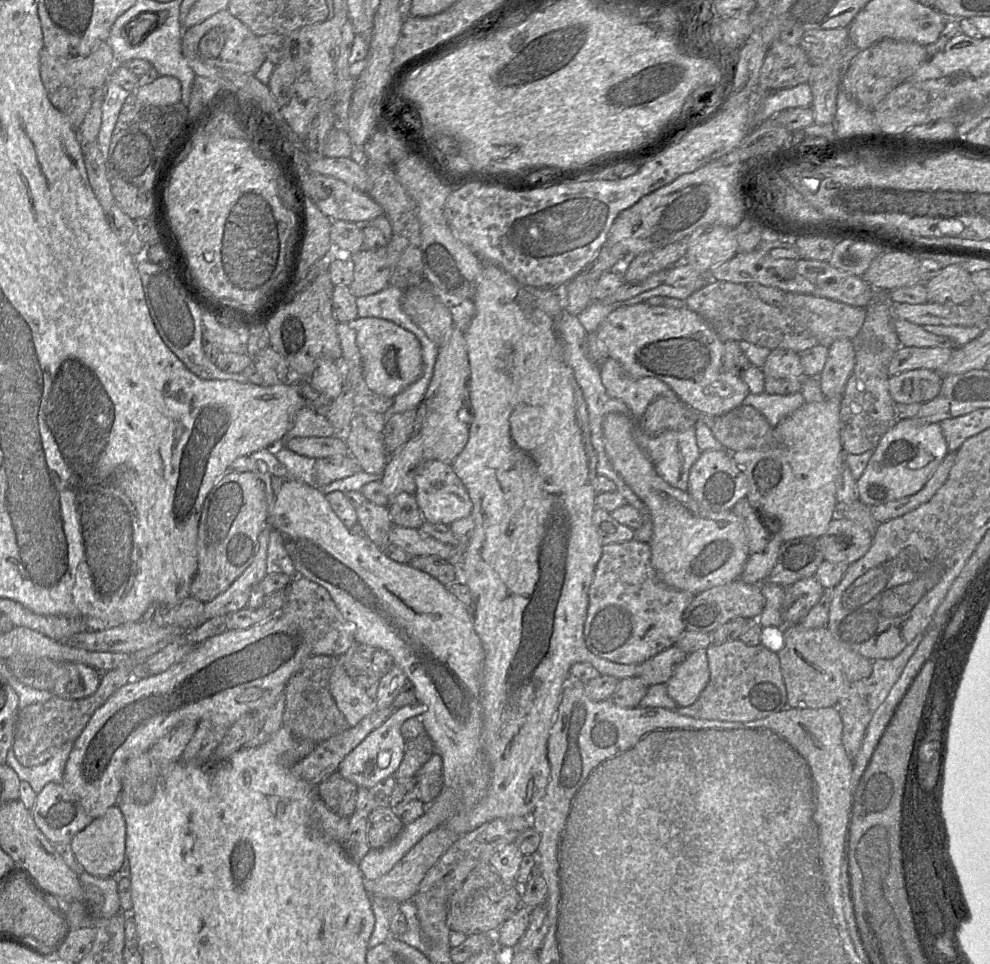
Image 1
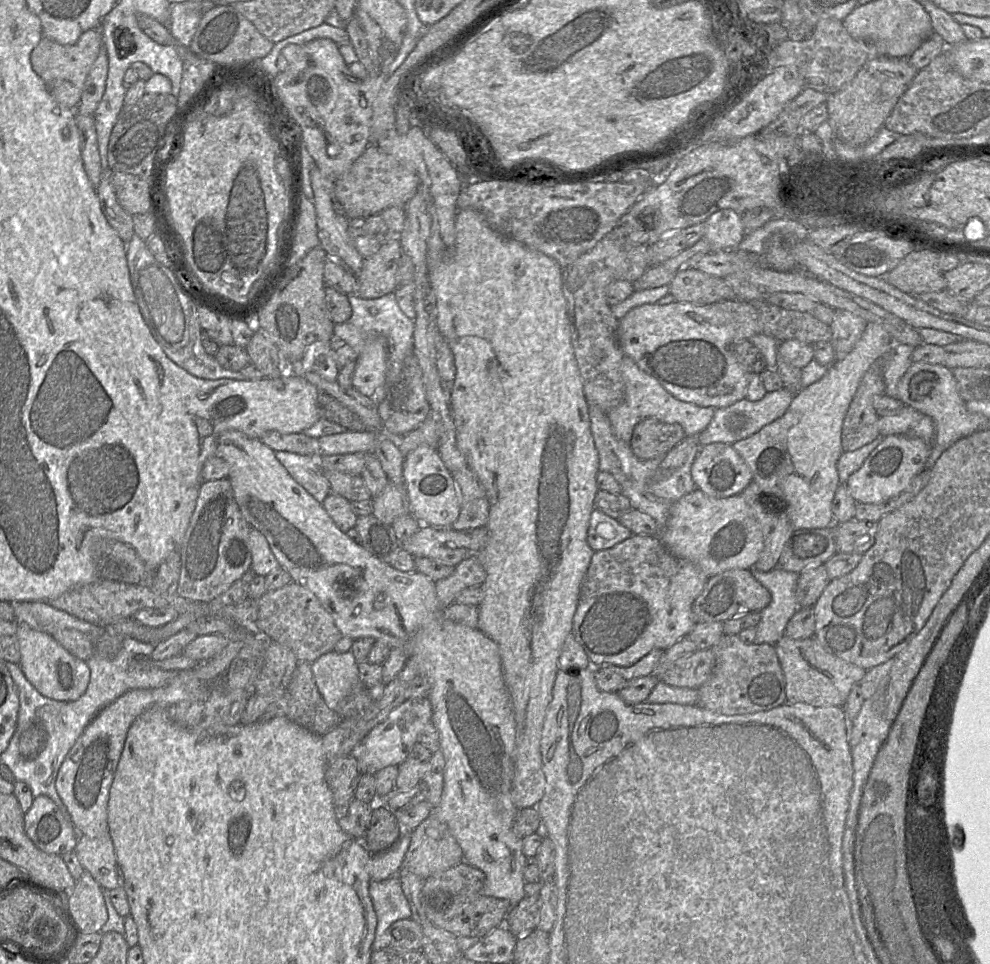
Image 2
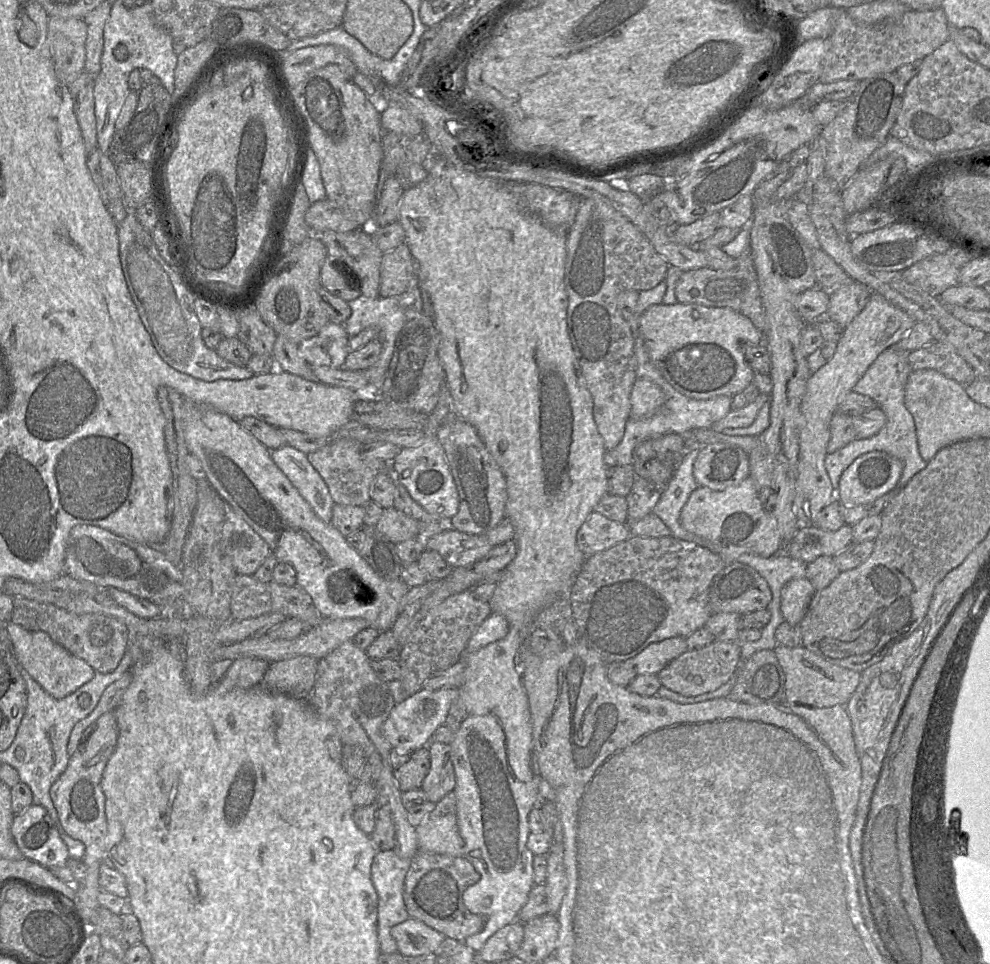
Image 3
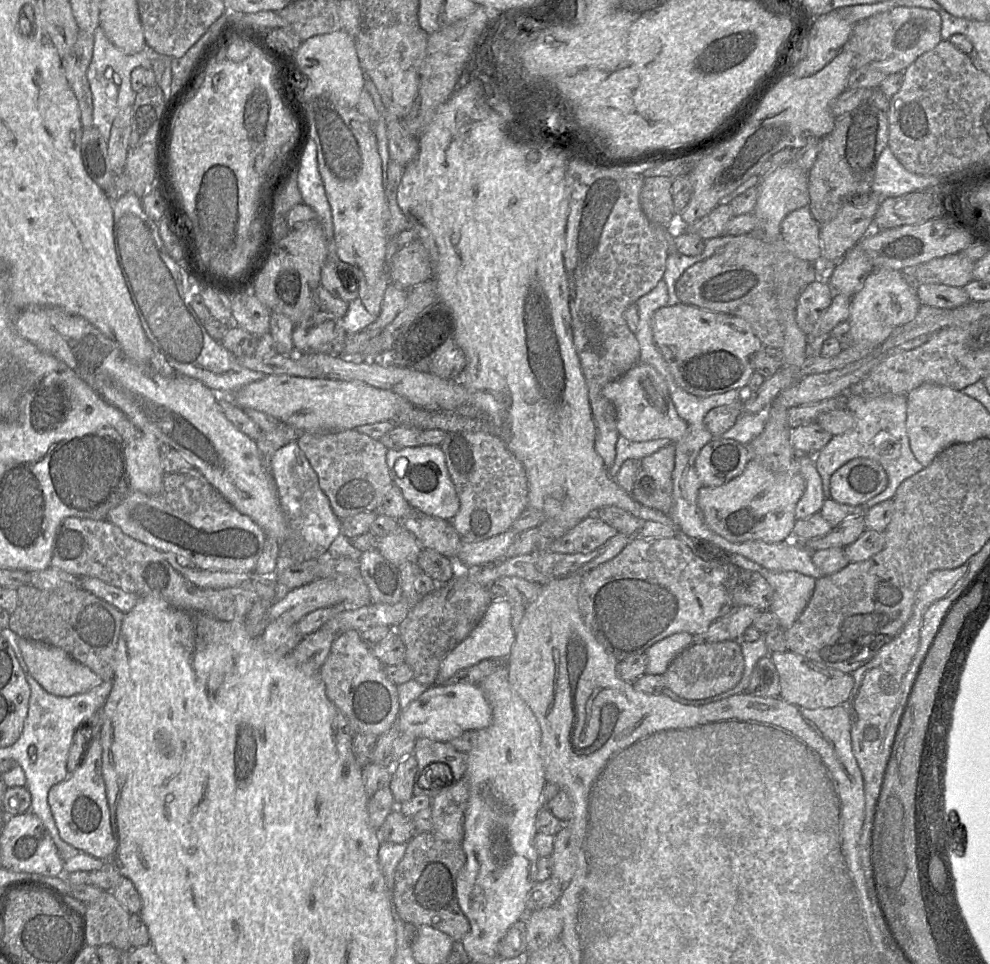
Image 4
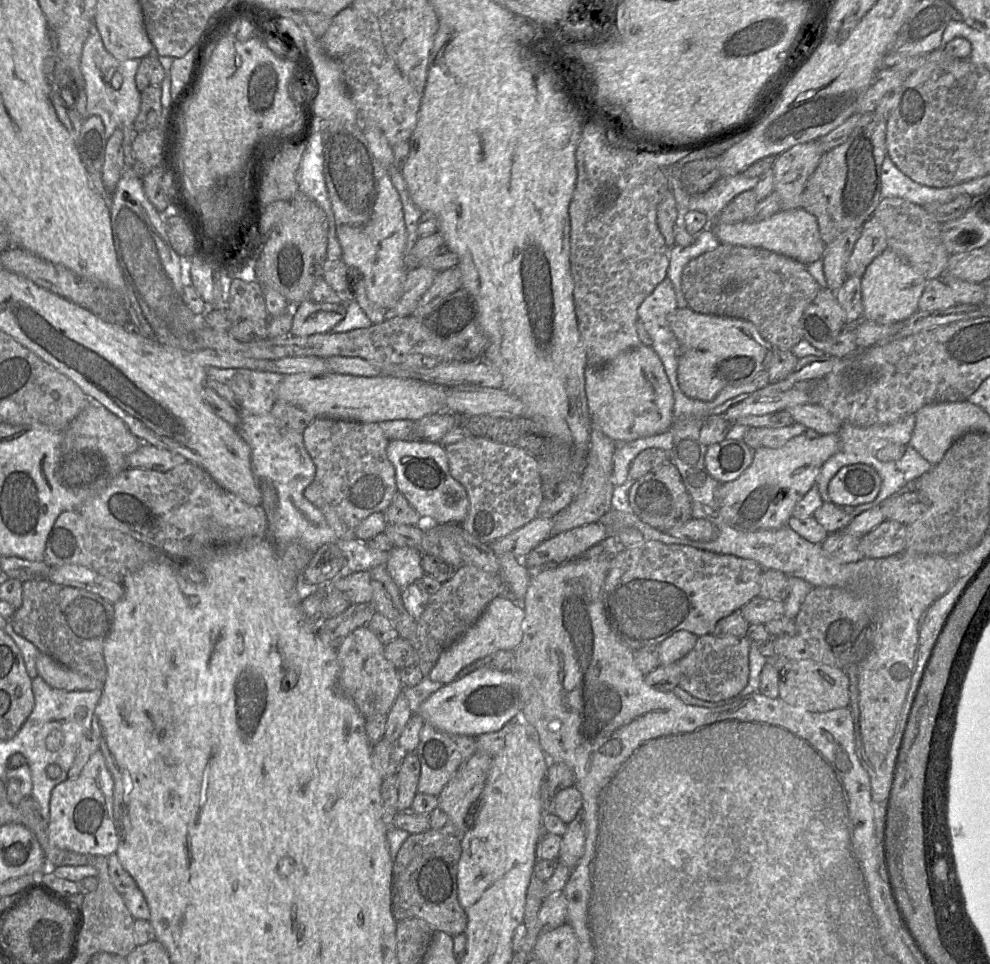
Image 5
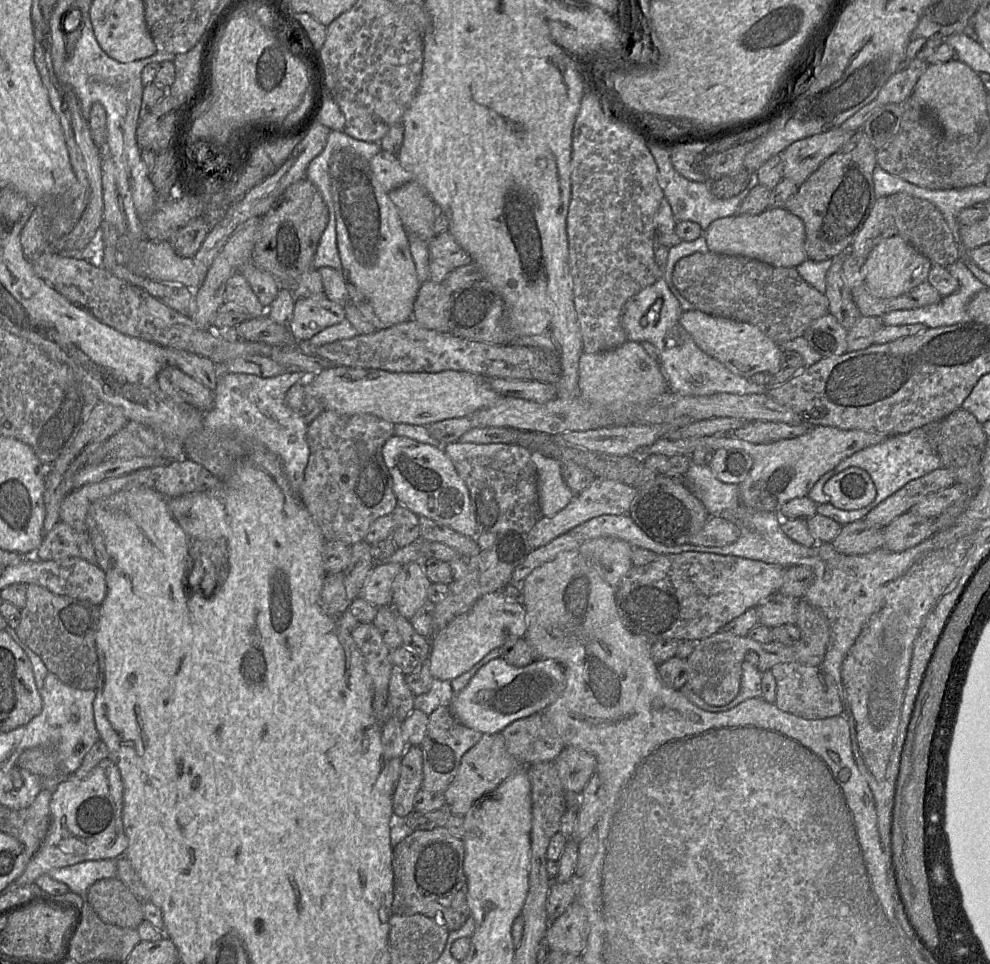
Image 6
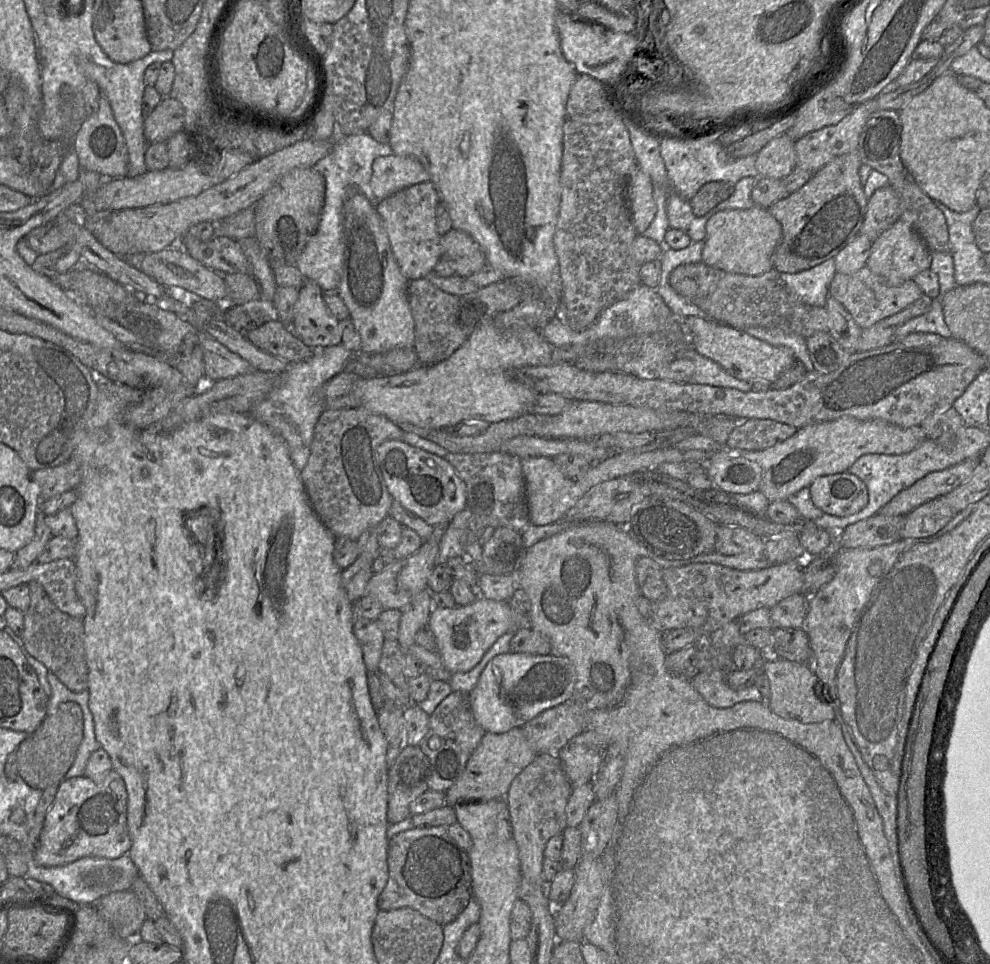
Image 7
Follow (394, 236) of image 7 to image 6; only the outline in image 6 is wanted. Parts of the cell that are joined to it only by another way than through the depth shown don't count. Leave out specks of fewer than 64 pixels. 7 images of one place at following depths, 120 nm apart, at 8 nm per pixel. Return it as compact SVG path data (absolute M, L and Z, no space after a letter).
M417 182L405 183L389 192L407 234L413 233L430 242L436 233L433 229L435 202Z

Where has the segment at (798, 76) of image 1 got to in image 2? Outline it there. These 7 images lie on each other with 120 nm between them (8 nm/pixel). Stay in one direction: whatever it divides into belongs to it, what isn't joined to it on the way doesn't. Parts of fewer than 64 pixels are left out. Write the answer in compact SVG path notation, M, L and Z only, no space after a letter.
M820 19L810 37L804 40L788 38L772 48L765 58L765 74L780 66L795 66L802 78L802 90L814 89L832 95L849 83L871 59L880 57L876 48L866 41L852 37L836 19Z

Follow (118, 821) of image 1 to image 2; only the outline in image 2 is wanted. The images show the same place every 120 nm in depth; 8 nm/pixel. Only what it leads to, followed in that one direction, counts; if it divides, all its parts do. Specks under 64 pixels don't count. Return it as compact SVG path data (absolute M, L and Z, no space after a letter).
M108 831L94 838L83 834L74 852L83 869L92 875L102 889L121 886L115 849Z

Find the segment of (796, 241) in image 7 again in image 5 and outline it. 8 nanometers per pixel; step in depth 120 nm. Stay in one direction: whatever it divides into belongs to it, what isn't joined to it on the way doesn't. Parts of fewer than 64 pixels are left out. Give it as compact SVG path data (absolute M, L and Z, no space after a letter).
M875 111L864 113L847 140L822 155L801 195L801 208L816 217L825 245L849 229L861 229L872 216L881 200L880 173L886 155L886 119Z

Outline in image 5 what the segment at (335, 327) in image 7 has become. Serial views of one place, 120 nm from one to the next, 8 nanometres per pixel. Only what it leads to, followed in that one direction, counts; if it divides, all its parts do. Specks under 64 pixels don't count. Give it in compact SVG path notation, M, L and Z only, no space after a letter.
M307 299L293 307L290 334L309 336L330 332L345 314L345 303L317 303Z

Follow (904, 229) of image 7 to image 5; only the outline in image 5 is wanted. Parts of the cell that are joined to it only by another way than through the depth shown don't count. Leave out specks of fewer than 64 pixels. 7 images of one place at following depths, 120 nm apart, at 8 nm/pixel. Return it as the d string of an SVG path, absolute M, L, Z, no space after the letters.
M889 248L876 256L861 277L863 319L878 324L903 321L918 311L927 280Z

